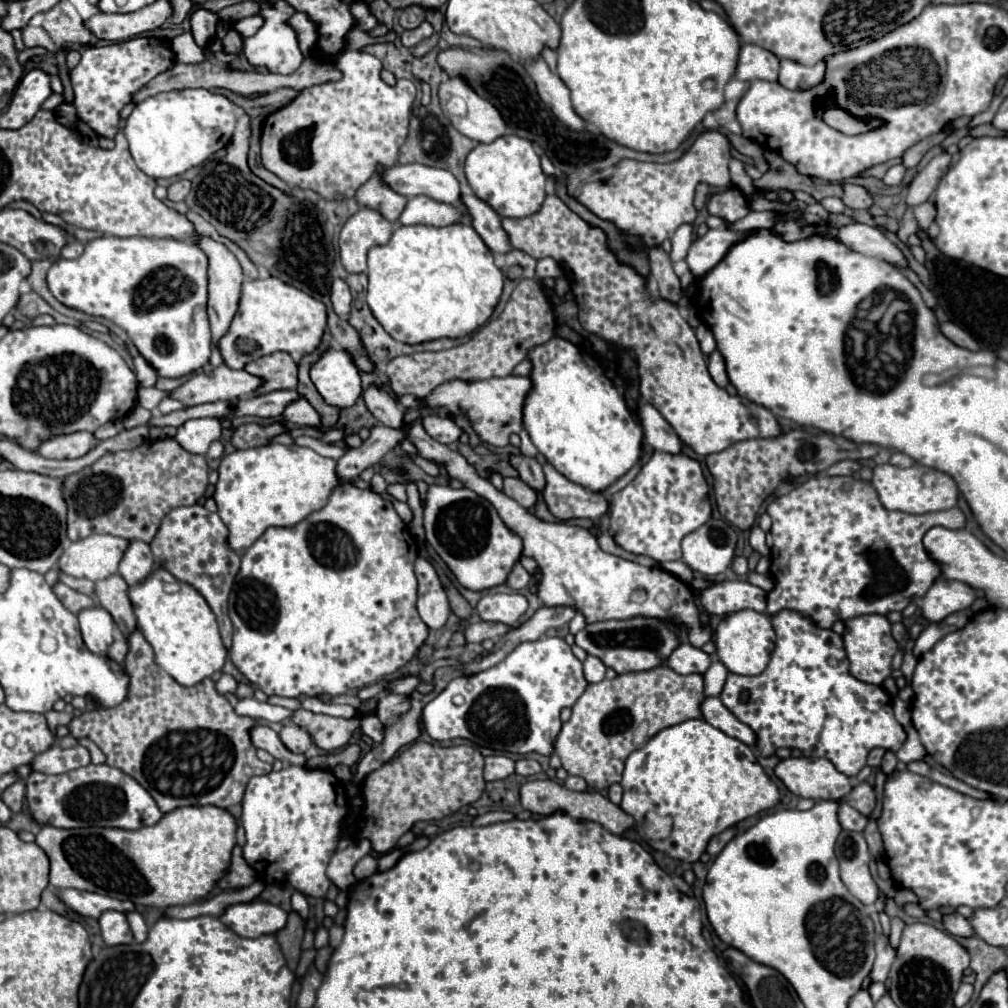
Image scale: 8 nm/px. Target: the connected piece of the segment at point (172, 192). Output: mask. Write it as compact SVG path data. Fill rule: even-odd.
M185 179L175 181L173 185L169 185L169 187L167 187L167 199L169 199L169 201L173 201L173 203L183 201L183 199L187 197L189 189L191 189L191 183L189 183L189 181L185 181Z

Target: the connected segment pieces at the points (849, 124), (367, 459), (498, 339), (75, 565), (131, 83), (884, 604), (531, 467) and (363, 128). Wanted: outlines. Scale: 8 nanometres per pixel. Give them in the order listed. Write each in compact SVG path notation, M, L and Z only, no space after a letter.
M825 97L825 113L821 115L821 119L845 133L845 135L861 135L861 133L869 133L873 129L879 129L885 125L885 121L881 121L879 117L867 117L867 119L861 119L861 117L853 117L849 111L837 107L837 103L833 103L833 97Z
M373 427L369 439L363 441L361 447L349 449L337 461L337 475L343 479L357 479L363 469L377 465L395 447L397 441L403 441L403 437L403 429L399 431L389 427Z
M523 279L511 293L509 303L505 305L503 313L483 325L479 331L475 331L465 343L451 347L447 351L425 351L425 353L411 353L403 357L395 357L387 365L387 377L391 381L391 387L395 395L417 395L427 397L437 389L439 385L447 381L479 381L479 379L491 379L491 377L505 377L511 375L515 365L521 363L529 349L543 345L555 335L555 315L551 301L543 289L539 287L537 279Z
M91 535L87 539L75 541L65 549L59 559L63 573L73 577L85 577L91 581L101 581L117 573L119 561L125 555L129 541L113 535Z
M135 37L123 43L85 49L79 65L73 67L69 73L77 117L87 123L99 137L113 139L119 131L119 113L131 101L133 93L145 87L153 77L157 77L157 73L173 69L173 65L175 55L169 43L159 41L157 37Z
M825 475L809 477L787 495L777 497L767 507L767 513L773 521L769 577L773 579L775 587L767 593L769 605L765 613L767 617L773 617L781 609L797 611L821 629L831 629L835 621L857 615L889 615L891 611L903 611L911 601L921 599L941 575L939 563L933 561L923 547L923 535L937 525L947 529L965 527L965 515L957 507L925 515L887 511L869 481Z
M515 453L509 457L509 465L513 469L517 469L519 473L519 479L523 483L527 483L529 487L533 489L543 489L545 487L545 477L543 477L543 471L541 471L541 465L533 459L533 457L527 457L523 453Z
M341 51L337 57L335 57L335 65L341 69L343 73L343 79L335 81L335 83L323 83L323 85L313 85L305 91L299 93L299 97L295 97L289 105L281 107L279 111L271 113L265 123L263 123L263 137L261 137L261 161L263 165L273 171L277 177L281 177L287 185L291 187L301 187L301 189L311 189L315 191L317 195L321 195L323 199L353 199L357 189L369 181L369 177L379 171L379 167L391 167L397 163L397 153L399 153L399 147L405 143L405 137L407 137L407 125L409 125L409 113L411 113L411 105L415 101L415 85L409 81L409 79L399 79L395 87L389 87L387 83L381 81L379 73L381 73L381 61L369 53L361 53L361 51Z

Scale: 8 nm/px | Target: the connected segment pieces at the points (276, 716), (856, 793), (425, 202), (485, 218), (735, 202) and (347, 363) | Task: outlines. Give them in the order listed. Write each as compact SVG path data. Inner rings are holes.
M241 699L235 705L235 713L243 715L243 717L251 717L255 721L263 721L263 723L281 723L281 721L291 717L289 709L269 705L269 703L261 703L257 699Z
M859 783L851 789L849 797L845 797L845 803L849 803L853 809L857 809L863 815L869 815L875 807L875 793L869 783Z
M413 197L409 199L405 211L399 217L399 223L403 225L433 225L433 227L445 227L453 223L461 223L461 209L457 205L445 205L439 201L433 201L431 197Z
M461 193L461 201L465 201L469 217L473 217L471 227L479 233L479 237L493 253L503 253L511 249L507 233L501 227L501 217L485 201L481 201L477 195L465 195L465 193Z
M733 187L721 195L713 195L707 203L707 209L711 215L723 217L727 223L733 223L749 213L749 197Z
M327 349L323 357L311 367L311 381L327 405L345 409L355 405L361 395L361 377L349 353L341 349Z

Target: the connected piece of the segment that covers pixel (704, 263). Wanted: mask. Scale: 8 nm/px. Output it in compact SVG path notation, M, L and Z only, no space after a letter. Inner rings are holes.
M709 229L703 237L693 239L685 257L689 271L695 277L703 277L713 265L717 265L725 257L727 249L739 239L743 239L743 233L735 233L729 229Z

